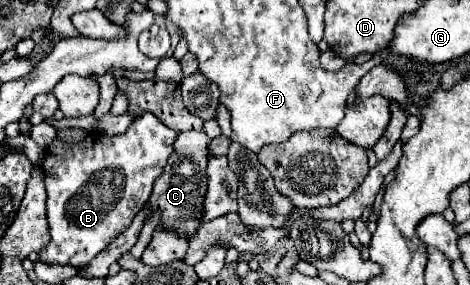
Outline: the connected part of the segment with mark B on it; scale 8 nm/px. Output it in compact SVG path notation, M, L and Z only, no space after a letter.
M151 114L139 116L123 134L117 136L105 136L95 134L93 138L87 138L79 144L63 142L59 136L47 146L47 154L43 160L43 172L45 172L45 188L47 188L47 218L49 218L49 230L51 240L49 244L39 252L41 262L47 264L69 264L75 268L81 268L89 264L103 248L109 246L111 240L115 240L135 218L135 214L143 208L143 204L151 196L151 188L155 178L163 172L163 166L173 150L177 132L167 128L159 118Z

